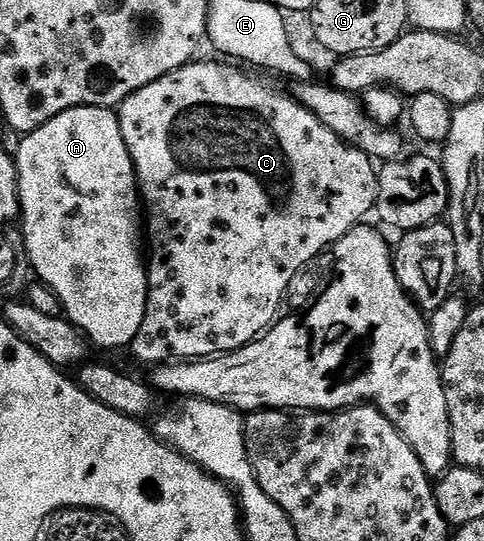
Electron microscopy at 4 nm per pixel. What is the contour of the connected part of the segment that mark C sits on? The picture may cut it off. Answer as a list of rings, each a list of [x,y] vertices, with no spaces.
[[[194,60],[192,63],[179,67],[175,71],[171,71],[167,75],[163,75],[163,79],[159,79],[155,83],[147,83],[147,87],[139,87],[139,91],[135,91],[125,101],[122,101],[116,110],[117,118],[121,124],[123,131],[123,139],[129,148],[129,154],[133,160],[133,166],[137,169],[137,184],[139,186],[139,196],[143,202],[144,212],[147,214],[147,268],[149,270],[149,298],[147,299],[147,311],[143,315],[143,327],[139,327],[139,335],[135,335],[131,346],[131,352],[148,367],[156,367],[166,363],[176,362],[178,359],[208,359],[216,357],[222,353],[234,353],[236,349],[242,349],[245,345],[258,340],[272,326],[273,322],[278,320],[279,314],[283,309],[283,302],[286,300],[289,284],[291,279],[295,279],[295,275],[307,263],[311,263],[314,257],[318,257],[320,253],[325,252],[330,245],[334,245],[339,239],[343,239],[343,235],[347,235],[347,231],[351,231],[356,225],[362,224],[366,220],[368,213],[374,212],[377,203],[377,175],[378,166],[375,164],[374,158],[368,157],[363,151],[359,151],[353,145],[348,145],[339,135],[335,135],[335,131],[331,131],[331,127],[323,127],[323,123],[319,123],[319,119],[315,119],[315,115],[311,111],[307,111],[307,107],[303,107],[288,92],[280,93],[277,89],[272,89],[269,85],[264,85],[261,81],[256,81],[249,73],[244,73],[233,63],[225,63],[220,65],[217,61],[201,61]]]

